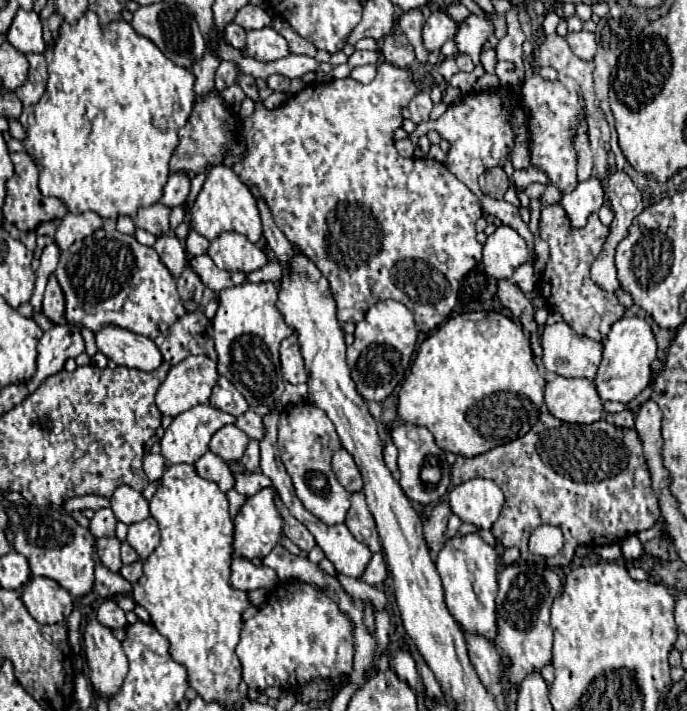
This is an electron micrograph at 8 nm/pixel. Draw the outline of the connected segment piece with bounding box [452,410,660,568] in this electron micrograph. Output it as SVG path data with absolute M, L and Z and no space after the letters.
M544 410L532 430L522 438L496 446L480 456L458 456L452 466L452 484L458 486L472 478L492 478L504 490L506 504L498 520L492 524L492 534L500 540L504 548L516 546L520 550L520 558L530 558L528 536L534 528L542 524L552 524L562 530L564 548L554 558L546 560L550 568L568 566L578 546L596 548L606 544L618 544L630 534L652 528L660 518L658 498L650 484L648 464L644 460L642 444L636 430L620 430L606 420L598 420L592 424L568 424Z

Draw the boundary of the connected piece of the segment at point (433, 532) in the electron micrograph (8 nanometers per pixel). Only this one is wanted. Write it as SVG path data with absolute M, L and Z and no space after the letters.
M442 500L432 512L430 512L430 520L424 524L424 540L430 548L430 552L440 552L440 548L444 546L446 538L444 538L444 532L446 532L446 522L448 522L448 516L450 516L450 506L446 500Z

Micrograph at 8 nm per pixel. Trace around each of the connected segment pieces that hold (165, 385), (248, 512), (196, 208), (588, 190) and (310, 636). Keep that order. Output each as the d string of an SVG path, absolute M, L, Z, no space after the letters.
M188 356L170 368L156 394L156 406L166 416L178 416L198 404L206 404L218 380L216 362L208 356Z
M262 488L254 496L248 496L246 502L242 504L238 516L234 518L234 554L244 556L244 558L260 558L270 554L270 550L278 544L278 536L282 534L282 516L276 508L274 502L276 488Z
M224 164L214 166L212 172L208 174L208 178L190 210L190 218L192 218L192 228L198 234L206 236L208 240L218 238L222 232L242 234L250 242L258 242L262 236L262 224L260 224L260 214L256 210L256 198L248 190L248 186L242 184L240 178L236 178L234 170Z
M590 178L588 182L580 182L574 192L564 194L560 206L566 212L570 228L582 228L588 220L588 216L596 210L600 210L604 202L604 192L602 184L596 178Z
M290 582L284 588L276 588L264 608L244 622L240 642L236 646L236 654L242 664L244 682L250 688L268 688L268 686L282 686L290 688L290 682L306 686L314 678L340 678L352 670L354 658L354 624L352 620L340 610L332 598L324 592L312 588L304 582Z

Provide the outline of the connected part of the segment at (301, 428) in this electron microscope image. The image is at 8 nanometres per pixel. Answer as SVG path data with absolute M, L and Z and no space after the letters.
M308 402L286 406L278 420L278 442L280 458L288 474L292 476L296 496L300 498L304 508L328 526L342 524L350 508L350 492L344 490L330 466L332 454L340 448L340 438L324 410L316 410L316 406Z

